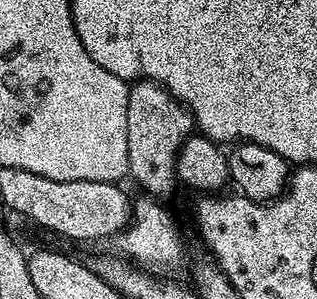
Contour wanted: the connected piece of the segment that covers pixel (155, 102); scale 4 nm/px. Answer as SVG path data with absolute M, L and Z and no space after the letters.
M139 80L129 84L127 94L127 162L129 163L128 175L133 176L135 183L141 187L142 193L154 198L166 198L173 192L173 187L178 187L177 155L181 152L181 145L194 135L195 125L193 116L184 104L172 96L161 84L154 80Z

